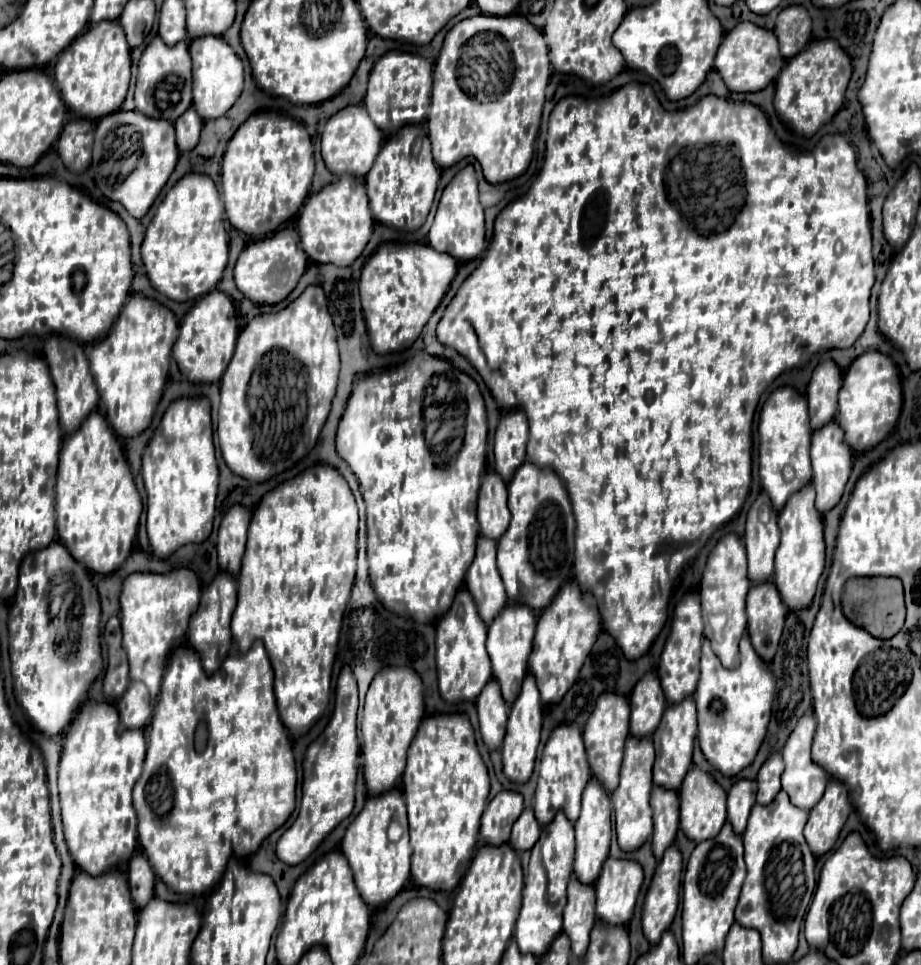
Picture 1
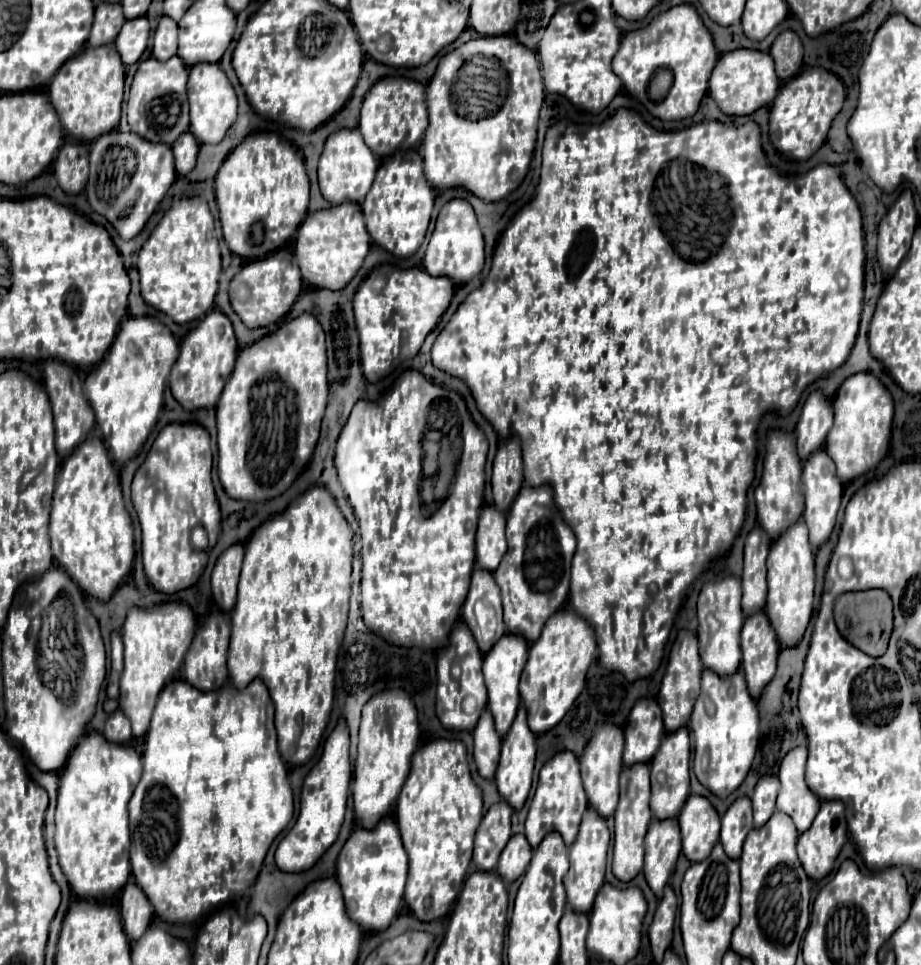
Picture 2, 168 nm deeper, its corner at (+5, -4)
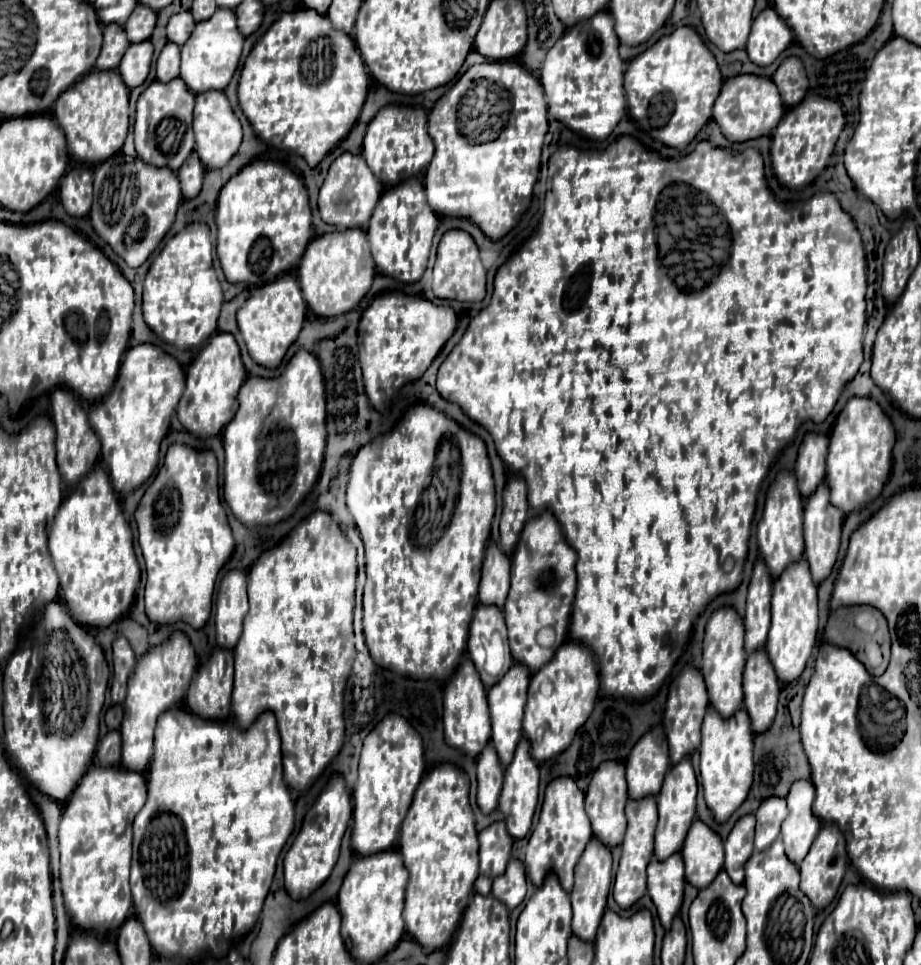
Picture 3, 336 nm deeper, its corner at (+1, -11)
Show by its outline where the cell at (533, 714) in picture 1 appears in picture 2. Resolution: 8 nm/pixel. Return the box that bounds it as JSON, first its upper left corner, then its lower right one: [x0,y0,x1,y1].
[496,710,536,810]

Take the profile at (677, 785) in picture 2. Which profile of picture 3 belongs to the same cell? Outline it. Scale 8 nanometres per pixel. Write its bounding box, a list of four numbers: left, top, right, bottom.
[654,757,696,859]

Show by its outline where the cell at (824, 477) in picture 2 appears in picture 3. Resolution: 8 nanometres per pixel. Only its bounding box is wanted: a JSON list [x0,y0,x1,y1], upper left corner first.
[804,481,844,583]

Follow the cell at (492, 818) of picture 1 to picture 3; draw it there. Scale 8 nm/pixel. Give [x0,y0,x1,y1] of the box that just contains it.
[474,821,514,895]

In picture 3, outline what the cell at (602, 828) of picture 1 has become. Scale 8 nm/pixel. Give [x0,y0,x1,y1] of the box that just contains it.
[572,837,612,941]

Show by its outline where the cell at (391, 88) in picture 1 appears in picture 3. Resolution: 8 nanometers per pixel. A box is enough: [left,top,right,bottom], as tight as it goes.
[362,105,434,185]

